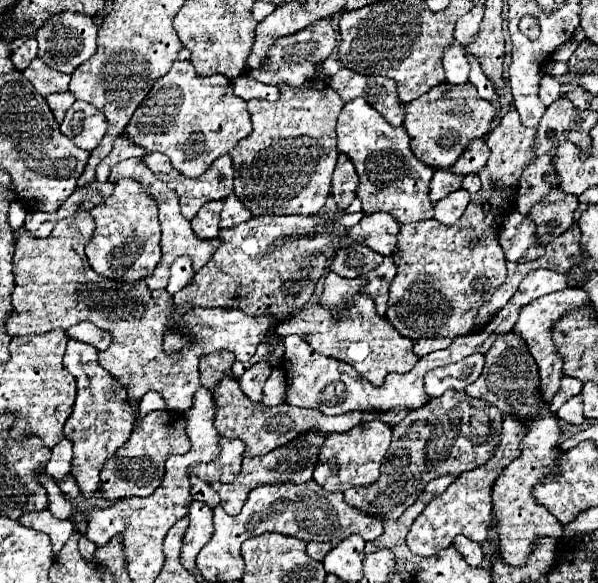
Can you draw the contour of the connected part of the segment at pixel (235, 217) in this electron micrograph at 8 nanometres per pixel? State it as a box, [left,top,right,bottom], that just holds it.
[220,194,252,230]

